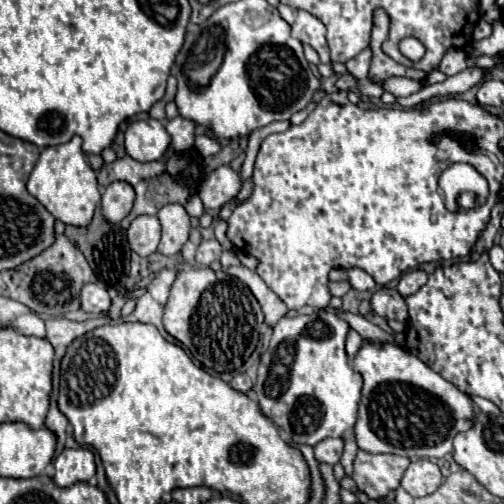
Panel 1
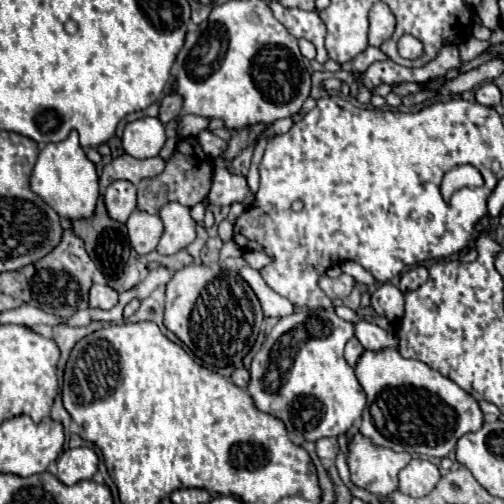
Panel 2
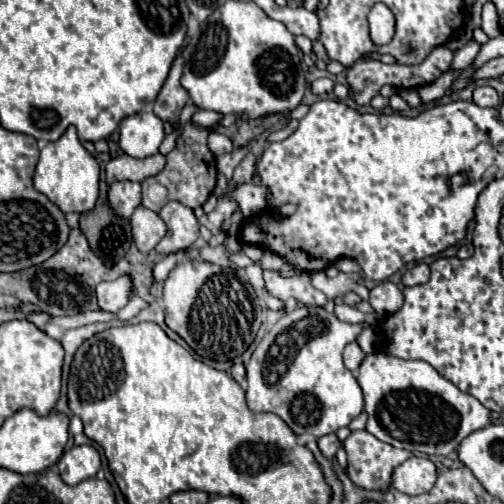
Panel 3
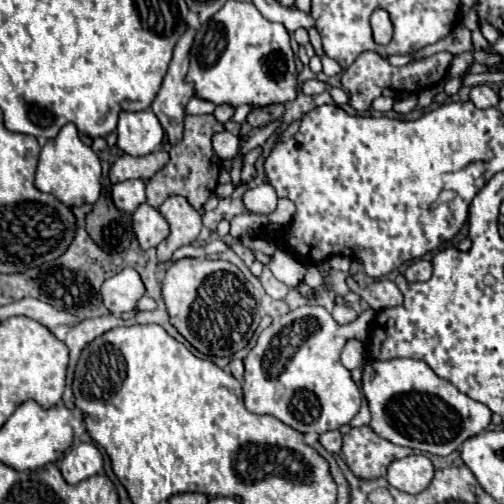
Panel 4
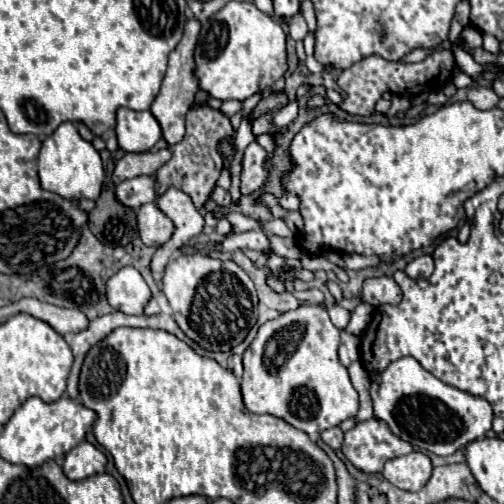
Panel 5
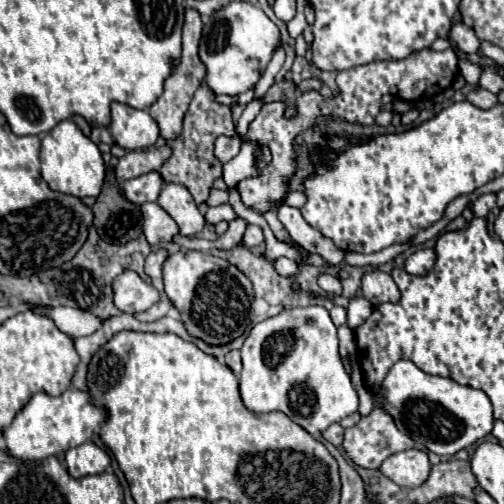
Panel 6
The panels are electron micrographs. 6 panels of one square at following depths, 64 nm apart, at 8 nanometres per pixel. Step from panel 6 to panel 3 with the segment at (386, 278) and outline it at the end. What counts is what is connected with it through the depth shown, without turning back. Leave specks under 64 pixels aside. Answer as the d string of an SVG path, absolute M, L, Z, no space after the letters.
M386 280L386 282L382 282L382 284L378 284L378 286L374 286L370 290L368 302L370 302L370 306L374 308L374 312L378 316L388 316L388 314L392 314L392 312L402 308L404 296L402 296L400 286L396 286L394 282Z

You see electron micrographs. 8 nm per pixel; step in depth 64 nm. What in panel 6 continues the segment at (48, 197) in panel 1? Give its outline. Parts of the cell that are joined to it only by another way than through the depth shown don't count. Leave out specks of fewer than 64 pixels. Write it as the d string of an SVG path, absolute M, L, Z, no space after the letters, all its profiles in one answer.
M62 120L42 138L42 178L48 182L48 186L56 192L72 194L78 198L84 196L98 196L100 188L104 184L104 162L98 146L82 134L82 130L72 120Z

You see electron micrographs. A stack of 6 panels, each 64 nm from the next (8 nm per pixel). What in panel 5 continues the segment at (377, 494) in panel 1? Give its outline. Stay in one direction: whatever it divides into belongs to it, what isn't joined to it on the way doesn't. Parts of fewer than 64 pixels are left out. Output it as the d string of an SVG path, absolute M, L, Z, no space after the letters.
M364 420L358 422L352 430L344 434L342 454L362 472L378 474L384 468L384 462L396 456L412 452L412 444L392 436L384 420Z

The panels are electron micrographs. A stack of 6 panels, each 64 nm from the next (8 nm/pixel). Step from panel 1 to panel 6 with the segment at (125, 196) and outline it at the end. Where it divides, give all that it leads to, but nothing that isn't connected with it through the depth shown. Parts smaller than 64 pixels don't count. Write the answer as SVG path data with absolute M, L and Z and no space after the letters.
M148 172L144 176L136 176L132 180L126 180L122 184L122 192L126 200L134 204L144 204L144 202L156 202L162 190L162 176L160 172Z

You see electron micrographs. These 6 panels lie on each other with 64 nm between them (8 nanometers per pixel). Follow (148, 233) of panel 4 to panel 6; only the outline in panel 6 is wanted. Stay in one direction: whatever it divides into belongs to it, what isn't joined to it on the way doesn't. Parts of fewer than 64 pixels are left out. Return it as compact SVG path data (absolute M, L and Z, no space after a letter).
M156 202L142 204L142 214L144 214L144 234L152 246L166 244L180 232L172 216L168 216L168 212L164 212Z

